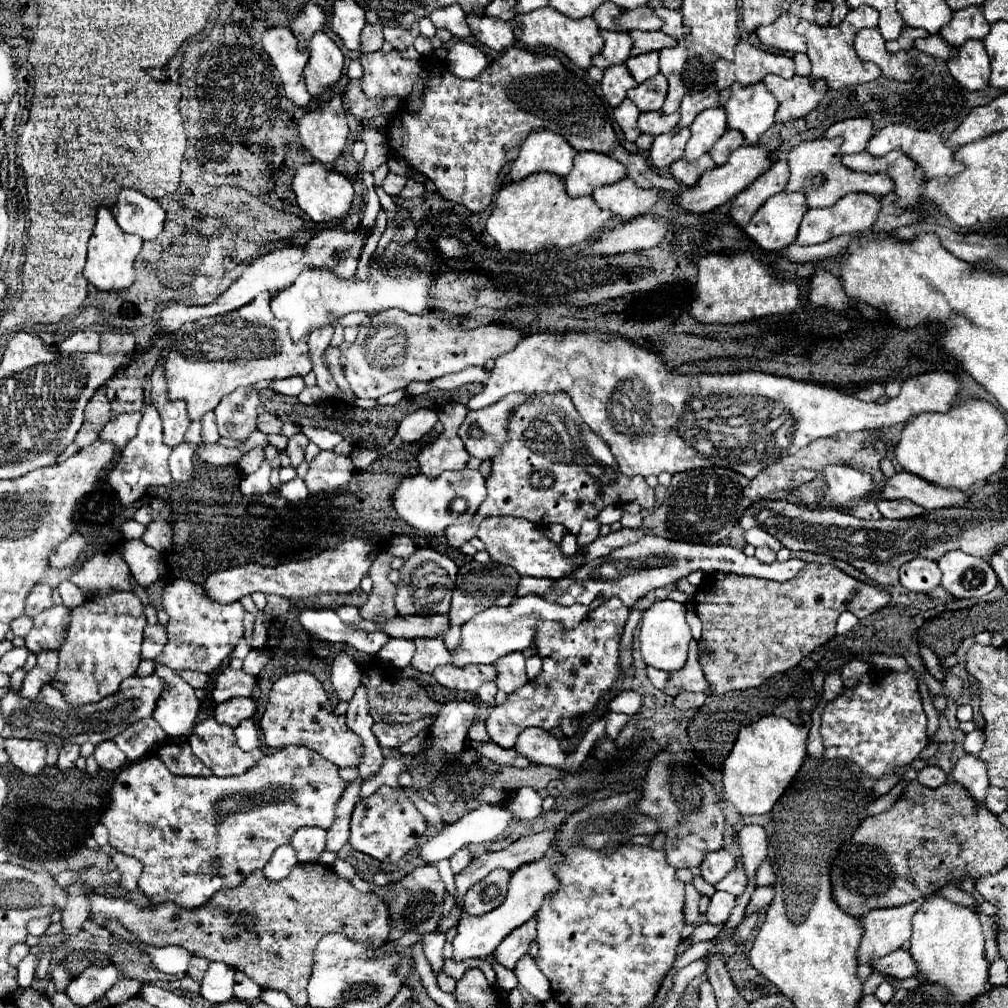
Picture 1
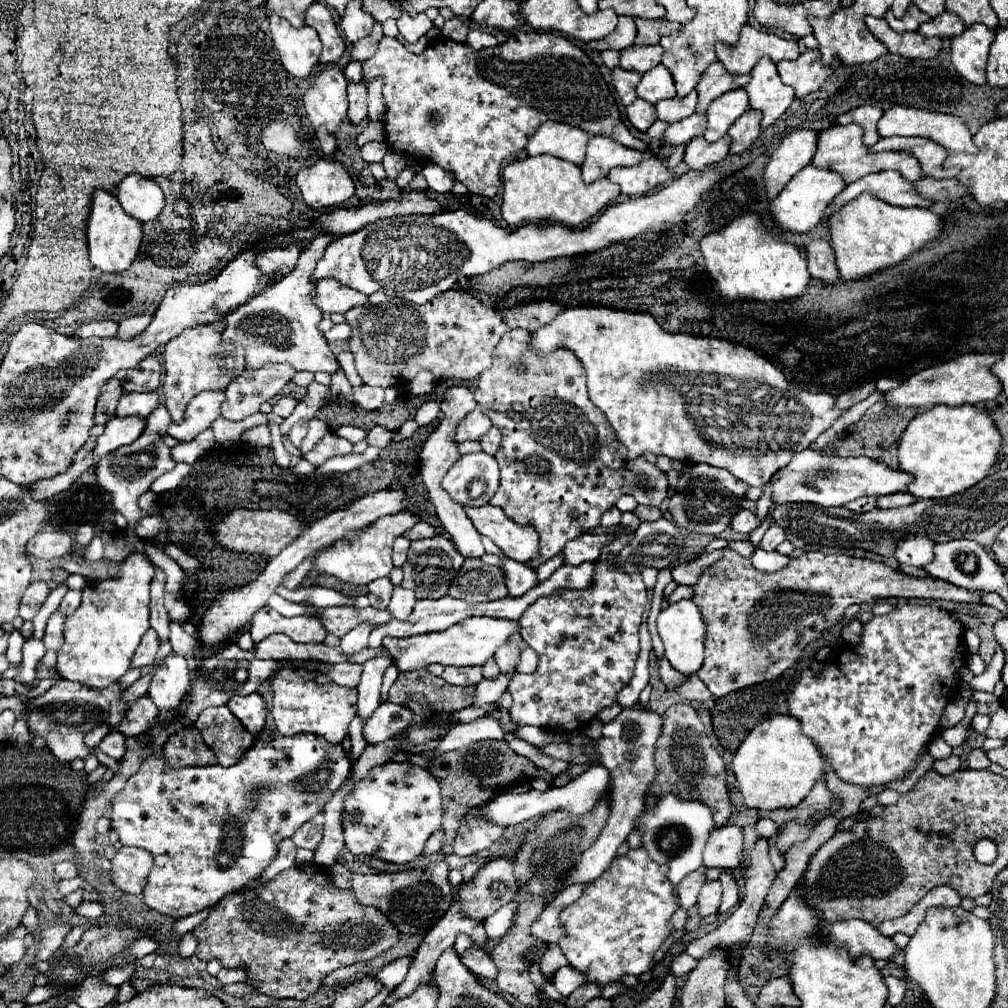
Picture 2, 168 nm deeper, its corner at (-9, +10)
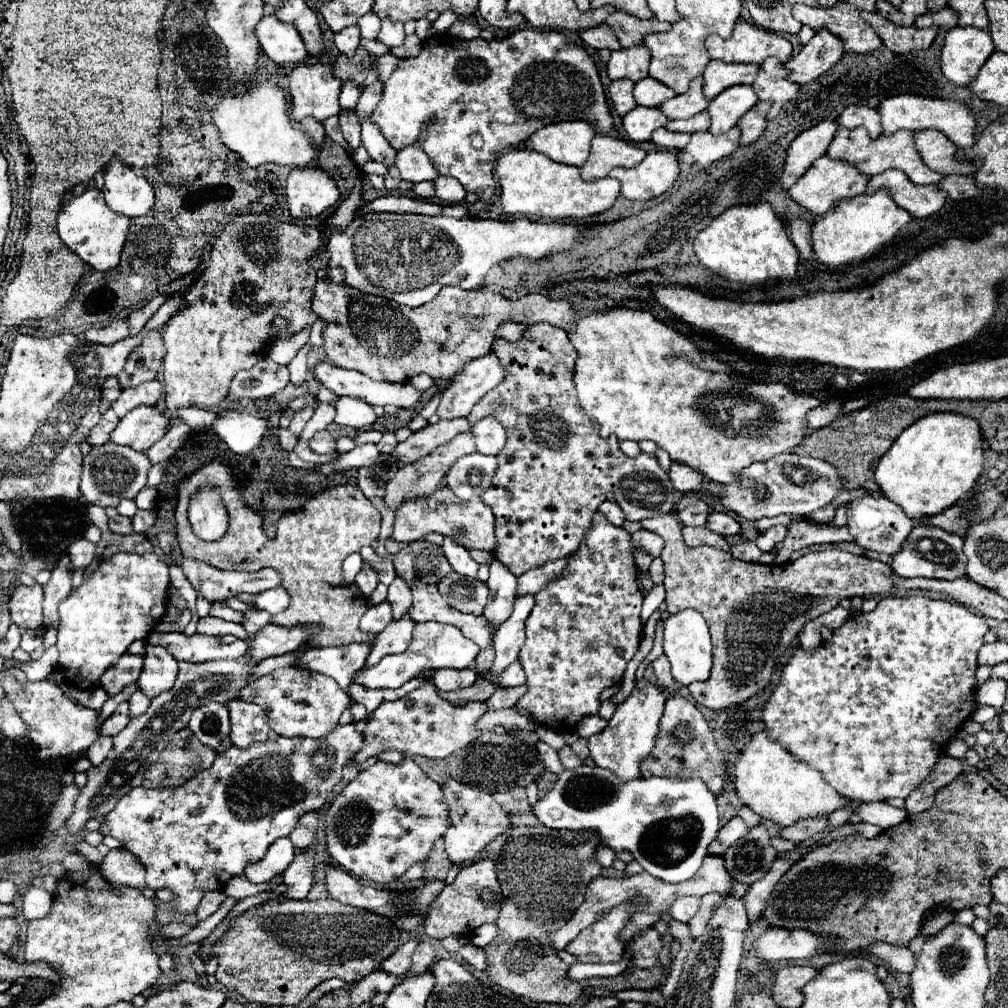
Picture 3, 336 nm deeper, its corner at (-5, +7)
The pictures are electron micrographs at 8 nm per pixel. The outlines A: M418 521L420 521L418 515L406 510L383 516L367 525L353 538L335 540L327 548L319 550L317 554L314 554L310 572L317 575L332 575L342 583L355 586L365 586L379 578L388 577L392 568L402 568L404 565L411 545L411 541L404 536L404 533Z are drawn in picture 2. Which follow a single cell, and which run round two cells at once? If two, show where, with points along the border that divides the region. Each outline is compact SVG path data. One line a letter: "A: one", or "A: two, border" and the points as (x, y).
A: two, border (403, 536), (401, 535), (391, 545), (391, 562), (395, 566)

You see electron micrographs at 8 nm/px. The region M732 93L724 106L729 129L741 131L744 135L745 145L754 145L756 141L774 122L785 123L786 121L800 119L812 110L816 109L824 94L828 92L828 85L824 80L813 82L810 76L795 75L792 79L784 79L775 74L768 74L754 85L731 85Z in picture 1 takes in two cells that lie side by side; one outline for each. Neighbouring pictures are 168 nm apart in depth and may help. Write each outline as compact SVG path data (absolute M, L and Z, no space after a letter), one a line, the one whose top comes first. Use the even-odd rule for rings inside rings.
M775 74L764 77L768 91L778 100L775 122L800 119L816 109L824 94L828 92L828 85L824 80L813 82L810 76L795 75L792 79L784 79Z
M760 81L754 85L731 85L732 93L724 106L729 129L741 131L745 145L754 145L756 141L775 122L778 100L768 91L766 84Z

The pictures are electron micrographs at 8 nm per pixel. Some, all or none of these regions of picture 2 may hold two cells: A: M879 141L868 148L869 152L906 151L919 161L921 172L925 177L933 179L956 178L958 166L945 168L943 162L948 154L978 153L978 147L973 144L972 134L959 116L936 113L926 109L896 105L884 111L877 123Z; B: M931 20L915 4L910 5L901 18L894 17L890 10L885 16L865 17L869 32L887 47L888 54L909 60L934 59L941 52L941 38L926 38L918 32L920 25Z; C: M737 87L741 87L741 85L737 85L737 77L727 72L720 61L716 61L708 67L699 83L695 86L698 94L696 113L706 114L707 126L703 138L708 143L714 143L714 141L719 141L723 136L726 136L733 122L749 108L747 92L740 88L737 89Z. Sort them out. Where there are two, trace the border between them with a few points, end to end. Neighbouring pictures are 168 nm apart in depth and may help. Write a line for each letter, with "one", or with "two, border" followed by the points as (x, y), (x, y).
A: two, border (880, 138), (891, 135), (923, 136), (938, 142), (948, 153)
B: two, border (884, 16), (883, 18), (888, 25), (896, 32), (917, 32)
C: two, border (736, 89), (734, 88), (720, 94), (706, 108), (706, 113)

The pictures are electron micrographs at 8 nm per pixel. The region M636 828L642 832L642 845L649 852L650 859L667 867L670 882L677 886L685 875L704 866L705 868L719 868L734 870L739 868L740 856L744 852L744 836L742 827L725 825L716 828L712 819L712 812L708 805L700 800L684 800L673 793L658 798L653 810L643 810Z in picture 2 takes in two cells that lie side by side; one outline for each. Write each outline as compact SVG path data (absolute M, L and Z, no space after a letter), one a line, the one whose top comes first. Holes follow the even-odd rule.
M673 793L658 798L653 810L643 810L641 818L638 819L636 828L642 832L642 845L649 852L650 859L667 867L670 882L677 886L685 875L703 866L703 854L710 834L716 829L712 819L712 812L708 805L700 800L684 800Z
M725 825L714 829L705 845L703 866L734 870L739 868L740 856L744 852L742 827Z

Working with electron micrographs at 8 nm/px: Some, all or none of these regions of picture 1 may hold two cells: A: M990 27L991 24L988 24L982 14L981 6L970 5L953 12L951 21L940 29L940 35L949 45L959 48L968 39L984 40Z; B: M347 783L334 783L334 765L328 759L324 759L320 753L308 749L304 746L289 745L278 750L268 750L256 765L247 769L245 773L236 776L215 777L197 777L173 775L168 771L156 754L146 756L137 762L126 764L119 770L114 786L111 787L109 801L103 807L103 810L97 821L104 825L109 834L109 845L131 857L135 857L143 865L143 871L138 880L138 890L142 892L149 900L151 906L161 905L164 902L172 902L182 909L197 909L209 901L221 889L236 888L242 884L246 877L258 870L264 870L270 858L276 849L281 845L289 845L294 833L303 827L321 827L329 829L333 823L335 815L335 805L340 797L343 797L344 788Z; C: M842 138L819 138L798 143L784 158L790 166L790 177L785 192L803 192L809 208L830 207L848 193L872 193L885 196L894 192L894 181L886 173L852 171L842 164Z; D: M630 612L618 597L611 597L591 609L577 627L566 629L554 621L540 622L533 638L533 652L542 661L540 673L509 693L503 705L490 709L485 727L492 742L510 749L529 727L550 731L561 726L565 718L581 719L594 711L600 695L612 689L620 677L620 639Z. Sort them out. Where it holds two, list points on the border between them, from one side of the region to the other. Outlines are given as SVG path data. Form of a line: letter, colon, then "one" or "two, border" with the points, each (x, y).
A: one
B: one
C: one
D: one

